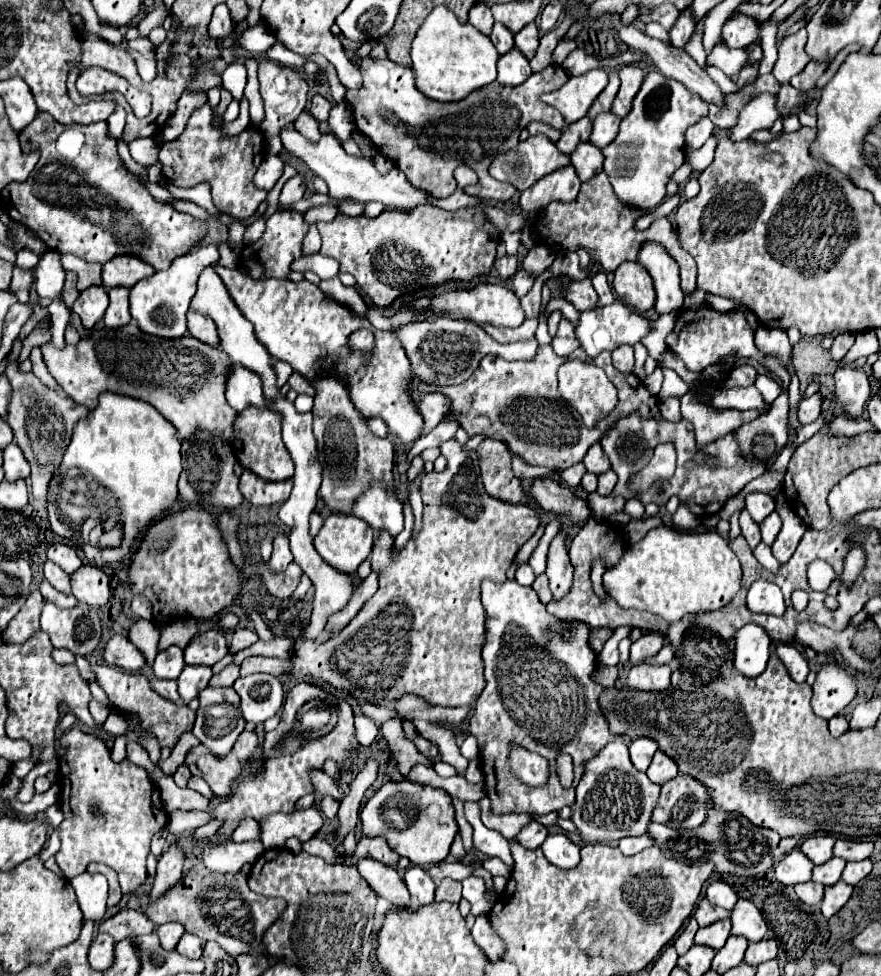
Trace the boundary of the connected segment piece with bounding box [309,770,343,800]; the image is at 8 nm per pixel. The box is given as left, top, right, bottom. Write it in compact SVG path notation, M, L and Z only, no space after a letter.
M311 770L309 776L311 776L313 788L315 788L315 792L313 792L315 798L321 798L323 794L331 794L331 796L335 796L337 800L343 798L341 792L339 792L339 788L337 788L337 782L335 782L333 778L329 778L323 770L321 770L321 772L319 772L319 770Z

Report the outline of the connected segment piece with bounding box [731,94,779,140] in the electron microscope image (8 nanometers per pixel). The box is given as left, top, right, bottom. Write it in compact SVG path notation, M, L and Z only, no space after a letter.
M761 94L741 110L739 122L731 128L731 134L733 134L731 138L737 140L741 134L741 140L745 140L753 132L771 130L771 126L777 118L779 118L779 112L775 110L775 96Z

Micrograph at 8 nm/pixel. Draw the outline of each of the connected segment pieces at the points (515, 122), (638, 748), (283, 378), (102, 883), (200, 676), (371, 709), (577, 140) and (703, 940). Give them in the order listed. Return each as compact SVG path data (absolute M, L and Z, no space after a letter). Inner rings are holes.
M363 56L359 70L363 74L363 86L357 90L347 90L347 104L351 104L357 130L363 132L385 158L397 164L411 184L431 192L435 198L447 198L455 192L457 182L453 170L459 164L467 164L479 176L475 186L465 188L467 194L483 200L509 202L515 194L519 194L517 188L491 178L489 164L495 156L517 146L519 134L529 122L545 122L557 130L565 126L561 112L541 100L543 94L561 88L569 80L567 72L555 64L531 74L529 80L519 86L501 86L493 82L471 92L459 102L437 102L427 98L417 90L413 70L389 58L381 60ZM449 116L453 116L453 134L429 132L429 128L435 128Z
M639 736L631 742L629 746L629 752L631 752L631 760L635 764L635 768L639 768L641 772L645 772L651 764L651 758L653 754L657 752L659 744L653 740L653 738L647 738L647 736Z
M275 362L275 372L277 375L277 386L281 388L285 382L287 382L287 378L289 378L289 374L293 372L293 368L291 365L287 364L286 362Z
M79 874L69 880L85 920L101 920L107 902L107 878L103 874Z
M185 666L181 676L177 678L181 700L185 704L189 704L193 698L197 698L199 692L207 686L211 674L213 672L211 672L209 666Z
M363 702L361 710L363 710L365 716L369 716L373 720L387 720L387 718L395 716L393 708L389 708L389 706L377 706L377 704L371 704L371 702Z
M585 116L585 118L581 118L579 122L567 126L567 128L563 130L559 142L557 142L557 148L559 148L561 152L565 152L565 154L571 154L581 142L587 142L587 140L589 140L591 128L593 128L593 122L591 122L589 116Z
M725 918L711 926L699 928L695 934L695 944L705 944L705 946L711 946L713 950L719 950L727 942L729 934L731 934L731 920Z

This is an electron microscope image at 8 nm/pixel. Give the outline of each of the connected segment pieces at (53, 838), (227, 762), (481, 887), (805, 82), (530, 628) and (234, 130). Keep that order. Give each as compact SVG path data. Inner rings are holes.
M55 828L53 833L50 835L47 844L48 846L39 853L39 857L43 862L51 856L54 856L59 851L61 842L57 828Z
M241 732L235 748L223 760L213 758L213 754L199 744L189 750L185 764L193 776L201 776L211 786L215 796L227 796L241 770L251 762L251 752L257 748L257 732Z
M467 876L461 883L462 897L471 904L471 914L487 914L491 904L485 900L485 880L479 876Z
M809 62L809 64L805 66L805 70L791 80L791 86L799 88L799 90L809 90L809 88L813 88L815 82L819 80L819 76L825 72L825 68L827 68L827 64Z
M485 580L481 584L481 600L487 612L487 642L483 648L487 686L477 700L473 714L469 716L469 734L473 734L481 746L481 770L485 776L485 794L491 800L491 812L549 814L551 810L573 806L583 766L593 756L597 756L603 746L607 746L613 738L607 724L607 716L599 704L599 696L605 688L593 680L593 674L597 670L597 654L589 644L591 626L579 620L575 624L561 624L561 620L547 612L545 604L541 604L531 586L521 586L515 580L507 580L503 584ZM507 740L515 740L517 744L523 744L533 752L561 748L563 752L571 754L577 768L573 786L563 788L559 784L559 778L551 778L549 784L543 788L523 788L523 784L519 784L511 776L511 772L507 772Z
M243 97L240 103L240 114L238 118L232 122L225 123L223 126L223 134L234 136L242 132L250 124L249 118L249 102Z

